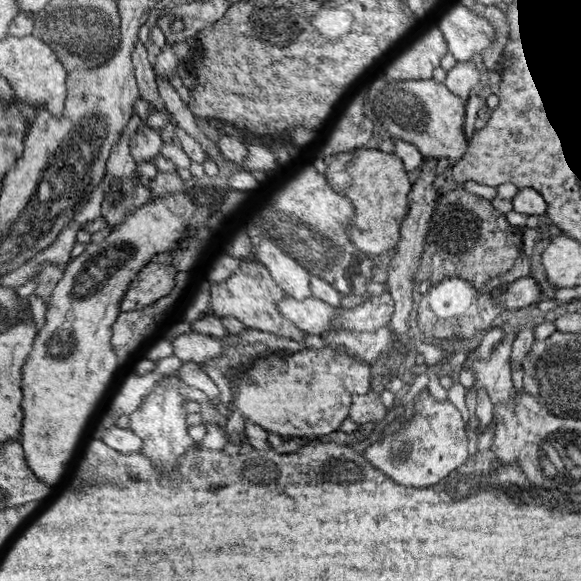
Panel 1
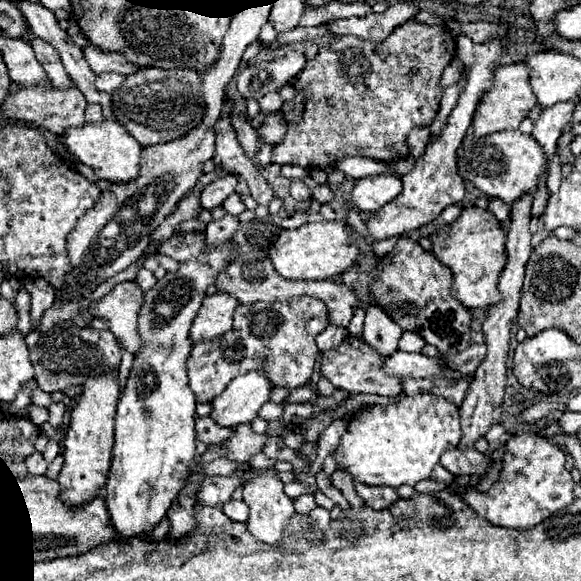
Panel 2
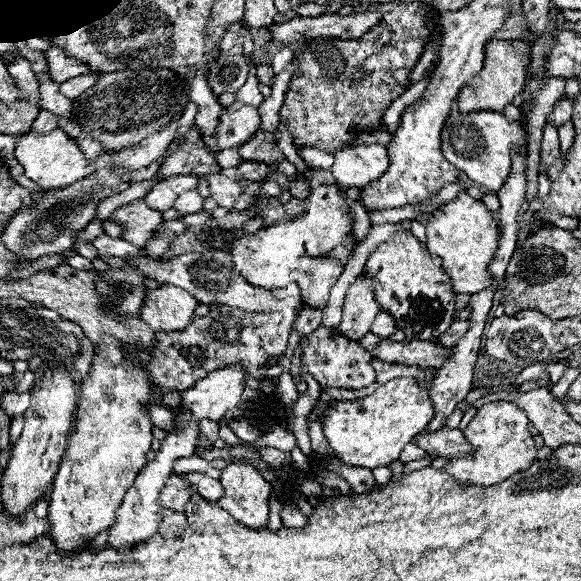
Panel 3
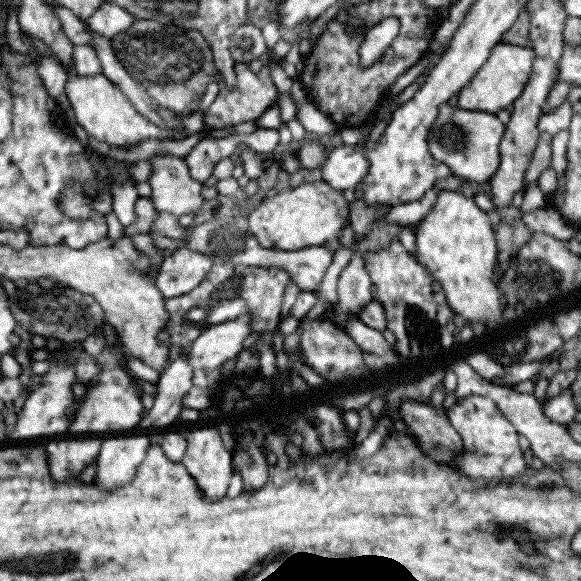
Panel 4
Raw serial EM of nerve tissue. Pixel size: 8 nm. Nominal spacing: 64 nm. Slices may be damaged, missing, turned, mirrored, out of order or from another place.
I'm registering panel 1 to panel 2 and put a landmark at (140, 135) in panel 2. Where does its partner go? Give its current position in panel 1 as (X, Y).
(68, 59)

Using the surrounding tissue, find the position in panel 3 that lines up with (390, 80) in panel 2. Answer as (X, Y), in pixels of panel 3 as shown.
(361, 79)

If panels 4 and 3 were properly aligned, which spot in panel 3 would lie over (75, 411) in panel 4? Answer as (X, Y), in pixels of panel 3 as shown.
(68, 452)

